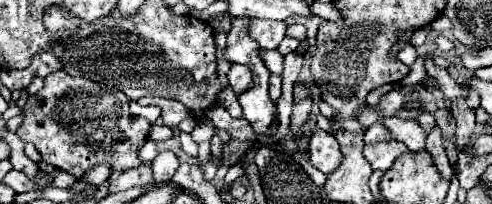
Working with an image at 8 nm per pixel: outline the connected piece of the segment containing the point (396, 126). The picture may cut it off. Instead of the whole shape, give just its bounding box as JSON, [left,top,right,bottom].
[381,117,427,153]

